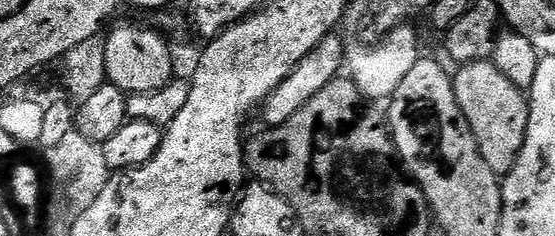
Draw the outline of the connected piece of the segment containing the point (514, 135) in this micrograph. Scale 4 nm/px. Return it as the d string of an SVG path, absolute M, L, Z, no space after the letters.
M491 61L469 62L455 71L454 85L456 99L472 129L474 140L480 149L482 160L497 174L503 176L514 168L518 152L528 127L528 98L525 91L519 90Z

